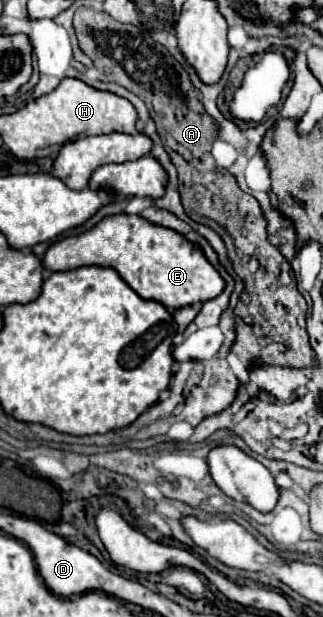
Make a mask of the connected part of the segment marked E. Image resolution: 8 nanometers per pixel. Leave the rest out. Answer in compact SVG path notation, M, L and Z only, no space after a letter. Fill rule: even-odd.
M111 215L81 235L55 241L47 249L43 265L49 271L69 271L85 265L113 267L143 299L155 299L169 311L205 303L225 291L225 279L207 261L199 245L173 229L145 221L141 215Z

